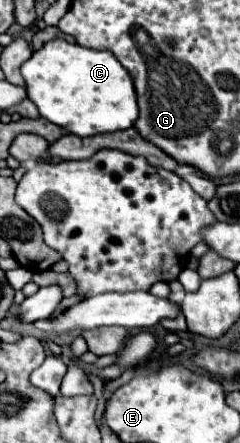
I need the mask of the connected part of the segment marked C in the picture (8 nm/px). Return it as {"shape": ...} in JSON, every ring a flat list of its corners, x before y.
{"shape":[[55,38,53,42,47,42,43,48,33,52,33,56,21,66,21,74,27,86,27,96,37,106,39,114,45,120,61,126,65,132,77,136,93,136,131,128,137,120,137,98,131,76,109,50,99,52,93,48,71,44,63,38]]}

